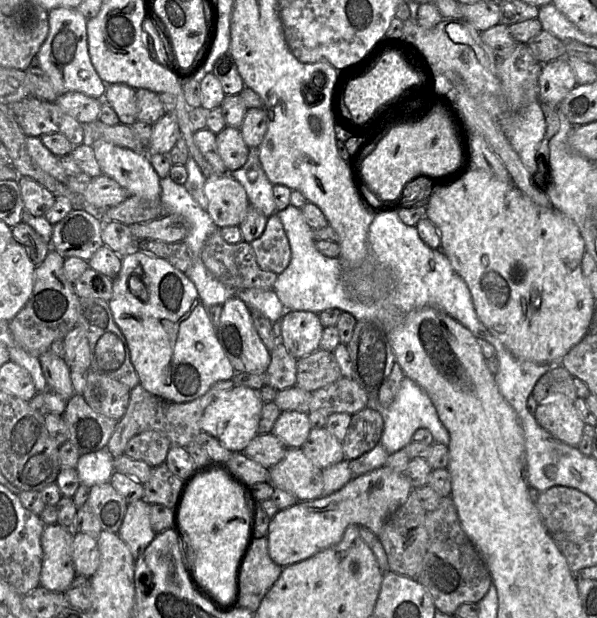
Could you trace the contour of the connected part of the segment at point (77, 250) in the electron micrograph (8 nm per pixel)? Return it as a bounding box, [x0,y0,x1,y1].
[51,209,103,261]

